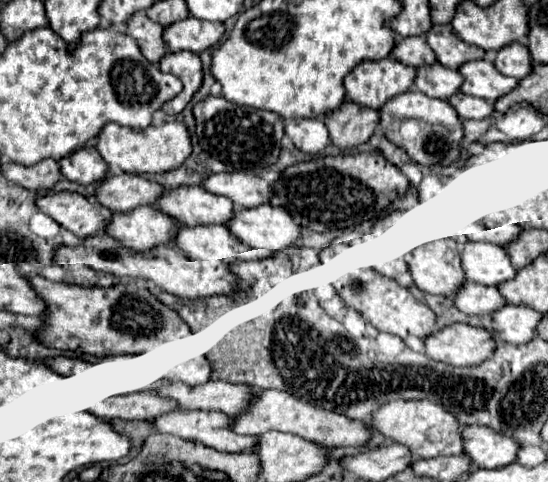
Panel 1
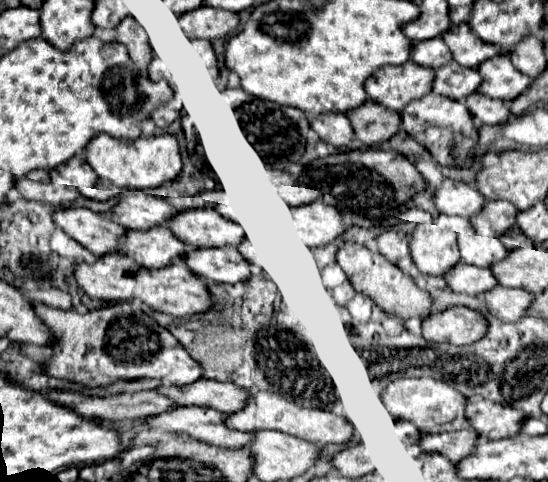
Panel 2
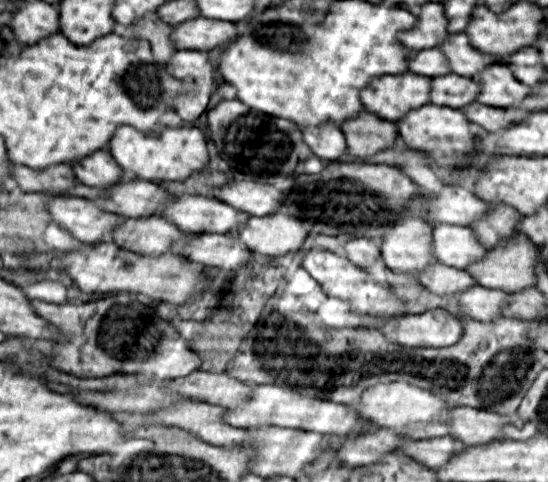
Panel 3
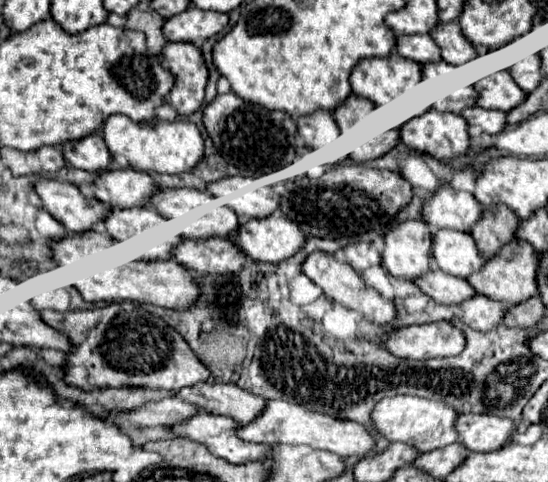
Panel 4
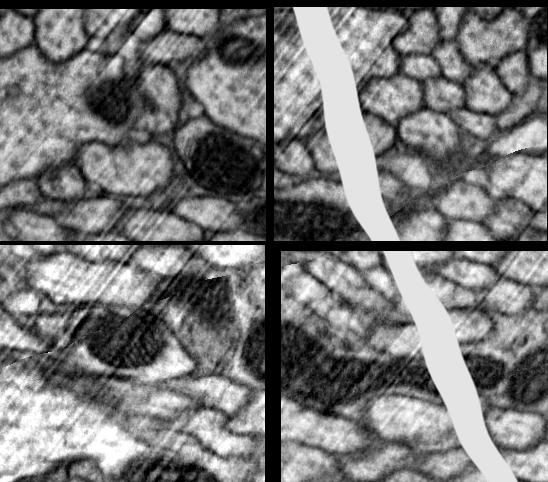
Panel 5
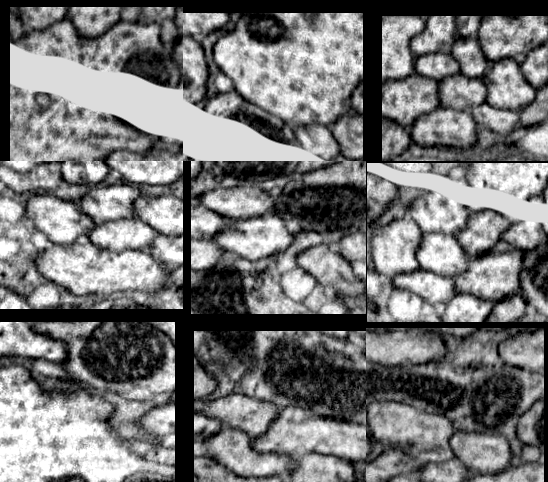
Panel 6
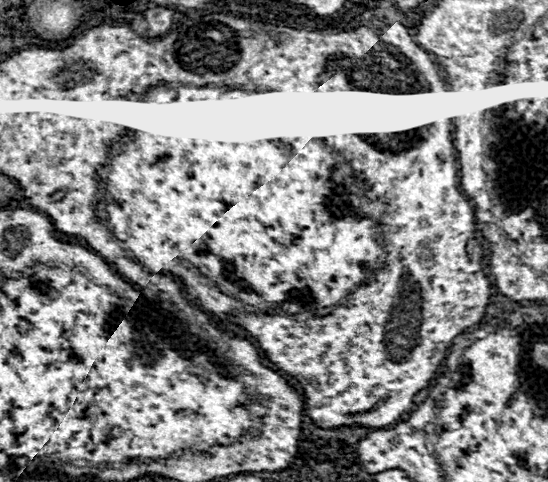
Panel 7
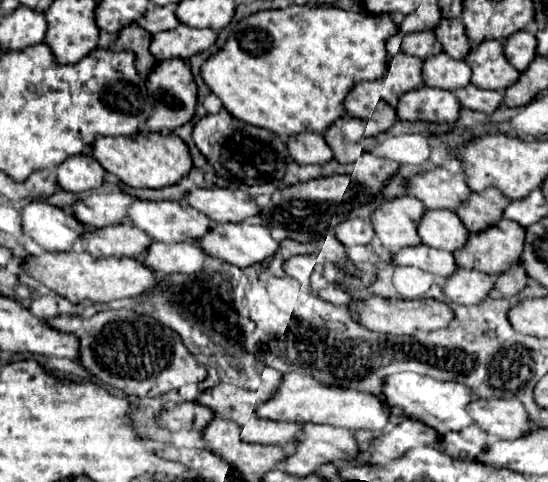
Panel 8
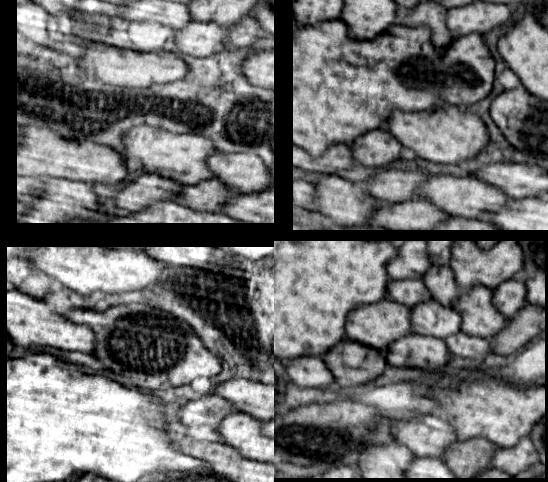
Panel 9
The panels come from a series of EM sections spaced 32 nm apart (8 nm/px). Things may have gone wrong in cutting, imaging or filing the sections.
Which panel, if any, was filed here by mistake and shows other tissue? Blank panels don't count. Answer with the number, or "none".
7

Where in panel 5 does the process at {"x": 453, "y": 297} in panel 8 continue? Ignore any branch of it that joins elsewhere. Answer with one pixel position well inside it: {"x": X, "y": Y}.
{"x": 510, "y": 298}

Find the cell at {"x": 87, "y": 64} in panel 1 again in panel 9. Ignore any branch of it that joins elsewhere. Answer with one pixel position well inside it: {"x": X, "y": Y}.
{"x": 325, "y": 89}

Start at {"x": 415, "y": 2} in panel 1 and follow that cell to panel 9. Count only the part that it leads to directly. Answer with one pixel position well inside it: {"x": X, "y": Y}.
{"x": 412, "y": 261}

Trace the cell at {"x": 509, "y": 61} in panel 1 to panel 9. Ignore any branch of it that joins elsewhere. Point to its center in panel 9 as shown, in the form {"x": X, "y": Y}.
{"x": 508, "y": 297}

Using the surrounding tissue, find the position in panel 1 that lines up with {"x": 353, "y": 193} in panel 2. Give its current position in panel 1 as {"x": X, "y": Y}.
{"x": 326, "y": 202}

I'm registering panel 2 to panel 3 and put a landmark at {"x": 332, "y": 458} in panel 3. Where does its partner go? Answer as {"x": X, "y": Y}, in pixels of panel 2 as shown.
{"x": 333, "y": 468}

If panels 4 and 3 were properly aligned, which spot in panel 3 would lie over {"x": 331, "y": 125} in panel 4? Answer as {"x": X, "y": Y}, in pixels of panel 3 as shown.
{"x": 336, "y": 135}

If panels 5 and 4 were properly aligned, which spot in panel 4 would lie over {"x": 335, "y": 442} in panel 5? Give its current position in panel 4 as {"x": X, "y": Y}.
{"x": 349, "y": 446}

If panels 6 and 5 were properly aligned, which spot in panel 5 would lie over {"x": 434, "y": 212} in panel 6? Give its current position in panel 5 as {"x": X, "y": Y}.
{"x": 453, "y": 200}

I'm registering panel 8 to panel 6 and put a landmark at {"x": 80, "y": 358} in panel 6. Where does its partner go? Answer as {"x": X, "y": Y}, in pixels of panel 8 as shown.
{"x": 88, "y": 353}

